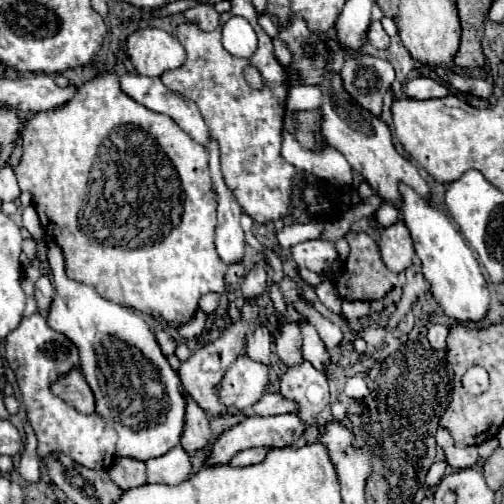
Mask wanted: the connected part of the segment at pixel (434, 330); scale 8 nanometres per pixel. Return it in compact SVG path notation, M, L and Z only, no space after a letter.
M433 324L431 328L429 328L429 332L427 332L427 338L429 338L429 344L433 346L433 348L445 348L445 338L447 338L447 326L443 326L443 324Z

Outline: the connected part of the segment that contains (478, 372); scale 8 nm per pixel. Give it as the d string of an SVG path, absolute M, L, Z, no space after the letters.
M473 366L465 372L463 376L463 386L469 394L481 394L485 392L485 386L489 386L489 378L487 378L487 372L479 366Z

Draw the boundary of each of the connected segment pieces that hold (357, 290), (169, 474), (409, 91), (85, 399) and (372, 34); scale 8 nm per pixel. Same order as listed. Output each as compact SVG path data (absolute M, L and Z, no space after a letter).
M347 232L345 238L351 244L351 250L349 250L349 256L337 278L337 296L341 300L349 300L349 302L383 298L395 286L397 274L387 270L387 266L383 264L379 250L377 250L377 242L373 238L369 238L365 232Z
M175 446L175 450L169 450L159 458L151 458L145 464L147 464L147 484L177 486L185 482L193 472L189 454L181 446Z
M417 76L405 84L405 94L413 100L431 100L431 98L445 98L449 94L449 88L431 78Z
M71 370L71 374L65 374L55 386L51 386L51 390L55 390L55 394L59 394L65 402L71 402L71 406L79 412L95 412L95 396L81 370Z
M373 20L369 30L367 30L367 42L377 46L377 48L387 48L389 44L389 36L385 34L385 30L381 28L381 22L379 20Z

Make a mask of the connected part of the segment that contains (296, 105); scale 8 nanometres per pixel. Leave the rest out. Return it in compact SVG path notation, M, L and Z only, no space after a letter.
M295 86L289 90L287 108L289 110L313 110L315 106L319 106L317 98L321 98L319 86Z

